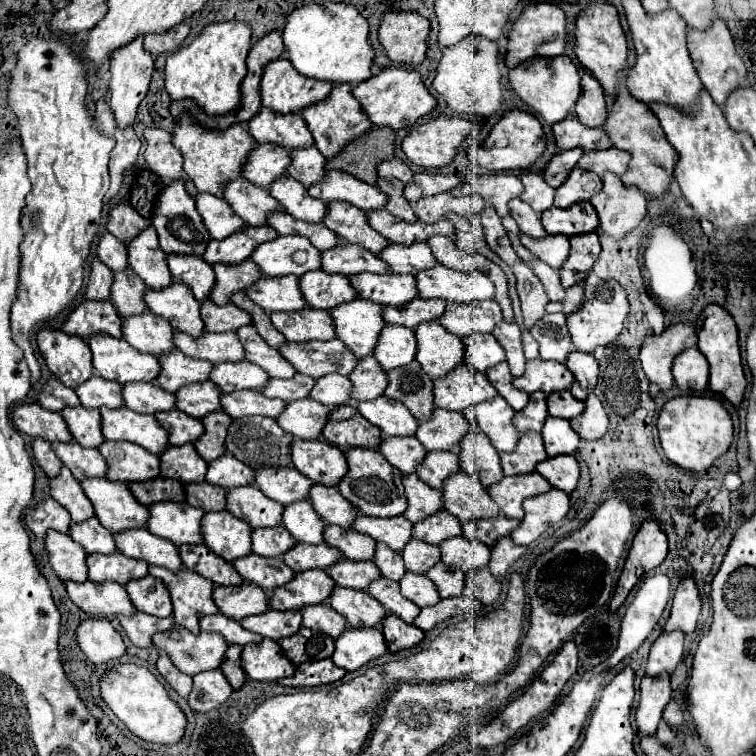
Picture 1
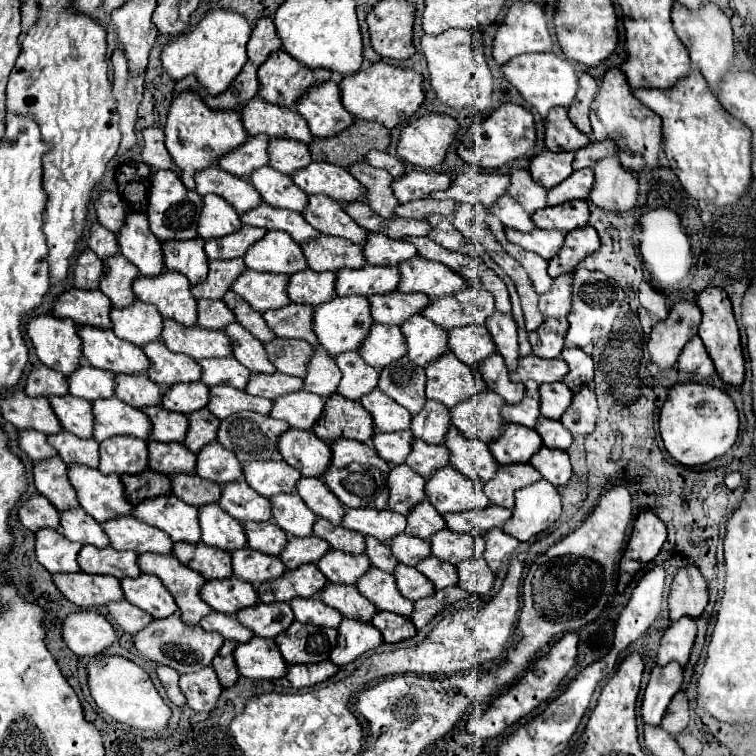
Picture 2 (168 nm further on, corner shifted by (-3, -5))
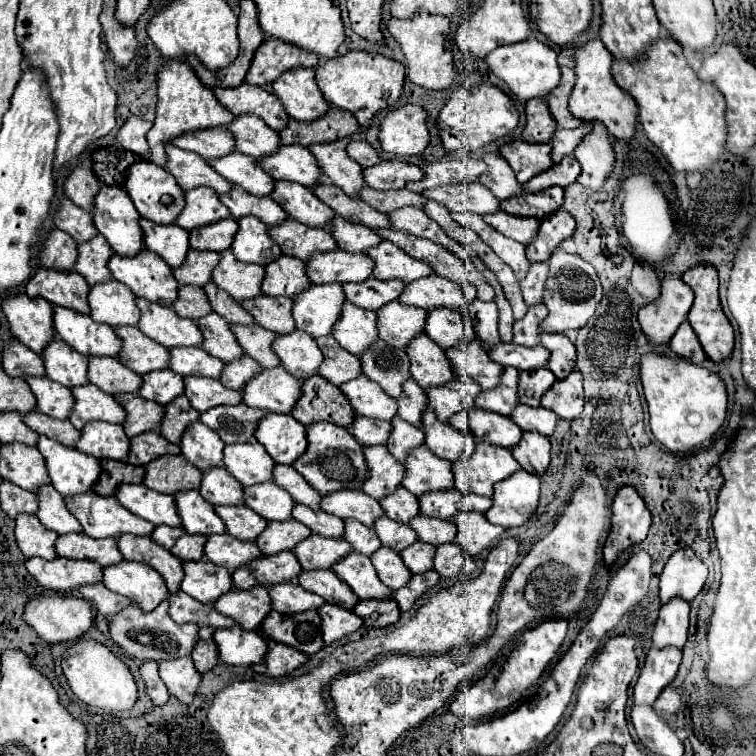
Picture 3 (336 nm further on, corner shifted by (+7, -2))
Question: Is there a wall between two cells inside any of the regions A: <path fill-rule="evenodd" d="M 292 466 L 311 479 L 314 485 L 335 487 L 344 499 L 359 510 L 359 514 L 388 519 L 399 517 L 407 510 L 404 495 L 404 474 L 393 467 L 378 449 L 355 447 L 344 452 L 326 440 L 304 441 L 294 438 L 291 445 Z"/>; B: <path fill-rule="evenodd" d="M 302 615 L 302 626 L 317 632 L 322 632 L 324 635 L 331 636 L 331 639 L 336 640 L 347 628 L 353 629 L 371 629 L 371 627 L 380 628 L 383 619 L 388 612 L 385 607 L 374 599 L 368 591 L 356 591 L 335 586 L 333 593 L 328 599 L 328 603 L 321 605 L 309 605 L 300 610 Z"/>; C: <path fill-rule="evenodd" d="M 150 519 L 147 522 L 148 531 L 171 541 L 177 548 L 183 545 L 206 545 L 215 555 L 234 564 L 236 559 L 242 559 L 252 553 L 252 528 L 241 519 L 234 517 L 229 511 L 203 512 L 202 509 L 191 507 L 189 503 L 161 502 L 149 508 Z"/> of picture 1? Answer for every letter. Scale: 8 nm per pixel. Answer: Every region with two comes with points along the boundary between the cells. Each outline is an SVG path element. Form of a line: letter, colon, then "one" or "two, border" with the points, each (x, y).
A: two, border (345, 452), (347, 470), (339, 480), (336, 488)
B: two, border (327, 603), (346, 620), (349, 626)
C: two, border (205, 512), (200, 522), (204, 543)

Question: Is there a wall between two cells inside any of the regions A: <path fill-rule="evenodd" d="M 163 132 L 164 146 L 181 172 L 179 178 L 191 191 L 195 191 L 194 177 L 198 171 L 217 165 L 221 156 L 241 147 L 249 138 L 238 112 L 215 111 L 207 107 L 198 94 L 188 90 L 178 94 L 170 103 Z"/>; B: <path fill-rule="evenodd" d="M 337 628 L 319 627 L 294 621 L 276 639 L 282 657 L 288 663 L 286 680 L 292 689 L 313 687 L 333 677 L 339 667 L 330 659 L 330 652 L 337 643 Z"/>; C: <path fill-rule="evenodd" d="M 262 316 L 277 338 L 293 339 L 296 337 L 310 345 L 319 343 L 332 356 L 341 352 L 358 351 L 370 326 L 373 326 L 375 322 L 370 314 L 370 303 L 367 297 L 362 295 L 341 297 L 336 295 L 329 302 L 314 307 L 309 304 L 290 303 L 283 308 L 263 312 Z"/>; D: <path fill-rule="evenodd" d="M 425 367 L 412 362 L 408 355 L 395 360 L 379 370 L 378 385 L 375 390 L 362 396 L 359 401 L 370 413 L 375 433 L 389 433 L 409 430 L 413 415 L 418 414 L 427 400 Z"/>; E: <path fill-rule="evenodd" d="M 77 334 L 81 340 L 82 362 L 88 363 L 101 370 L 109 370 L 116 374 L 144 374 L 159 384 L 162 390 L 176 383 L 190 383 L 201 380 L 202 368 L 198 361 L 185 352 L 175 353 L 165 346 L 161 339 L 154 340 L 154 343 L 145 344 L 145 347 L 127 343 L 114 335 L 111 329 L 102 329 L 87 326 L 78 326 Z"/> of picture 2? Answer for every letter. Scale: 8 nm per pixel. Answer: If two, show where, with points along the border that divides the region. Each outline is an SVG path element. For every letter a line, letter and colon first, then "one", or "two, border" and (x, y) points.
A: one
B: two, border (328, 660), (291, 663), (289, 665)
C: two, border (313, 307), (311, 328), (318, 342)
D: two, border (377, 386), (394, 399), (412, 415)
E: two, border (142, 347), (141, 349), (149, 362), (149, 367), (145, 372)

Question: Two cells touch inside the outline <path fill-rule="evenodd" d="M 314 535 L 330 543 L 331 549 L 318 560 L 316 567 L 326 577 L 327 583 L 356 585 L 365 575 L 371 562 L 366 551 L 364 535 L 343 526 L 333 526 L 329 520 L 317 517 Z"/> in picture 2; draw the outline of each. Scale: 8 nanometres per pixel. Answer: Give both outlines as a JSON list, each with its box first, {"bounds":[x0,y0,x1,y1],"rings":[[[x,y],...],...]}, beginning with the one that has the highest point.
[{"bounds":[313,517,366,554],"rings":[[[317,517],[313,526],[314,535],[330,543],[331,549],[348,554],[362,554],[366,551],[364,535],[343,526],[333,526],[329,520]]]},{"bounds":[316,549,371,585],"rings":[[[330,549],[318,560],[316,567],[326,577],[327,583],[356,585],[371,568],[371,562],[366,553],[355,555]]]}]

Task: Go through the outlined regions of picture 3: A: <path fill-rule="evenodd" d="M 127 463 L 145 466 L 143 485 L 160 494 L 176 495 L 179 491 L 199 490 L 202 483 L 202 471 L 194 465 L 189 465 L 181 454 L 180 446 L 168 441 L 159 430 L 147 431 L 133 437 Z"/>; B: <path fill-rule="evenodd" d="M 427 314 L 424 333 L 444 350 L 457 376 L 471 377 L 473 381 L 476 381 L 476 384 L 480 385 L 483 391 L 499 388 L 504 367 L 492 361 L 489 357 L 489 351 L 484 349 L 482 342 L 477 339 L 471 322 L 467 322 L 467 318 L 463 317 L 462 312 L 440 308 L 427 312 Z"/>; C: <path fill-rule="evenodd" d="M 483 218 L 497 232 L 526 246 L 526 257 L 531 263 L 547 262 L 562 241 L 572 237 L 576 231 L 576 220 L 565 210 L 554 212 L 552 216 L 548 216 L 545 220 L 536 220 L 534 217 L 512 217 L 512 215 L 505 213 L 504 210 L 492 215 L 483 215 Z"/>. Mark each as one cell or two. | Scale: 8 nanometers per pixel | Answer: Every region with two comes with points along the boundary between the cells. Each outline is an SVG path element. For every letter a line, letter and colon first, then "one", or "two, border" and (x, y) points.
A: two, border (180, 454), (162, 455), (144, 465)
B: two, border (476, 339), (461, 343), (457, 347), (450, 347), (446, 352)
C: two, border (540, 220), (538, 235), (526, 246)

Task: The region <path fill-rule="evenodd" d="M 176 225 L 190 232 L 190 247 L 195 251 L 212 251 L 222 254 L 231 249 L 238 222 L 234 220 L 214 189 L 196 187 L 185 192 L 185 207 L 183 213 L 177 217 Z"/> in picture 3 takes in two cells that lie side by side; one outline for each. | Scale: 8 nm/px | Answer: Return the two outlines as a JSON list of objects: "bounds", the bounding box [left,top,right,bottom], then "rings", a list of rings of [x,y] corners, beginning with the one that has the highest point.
[{"bounds":[176,186,230,232],"rings":[[[202,186],[185,192],[185,207],[177,217],[176,225],[192,232],[230,216],[229,209],[222,204],[214,189]]]},{"bounds":[190,216,238,254],"rings":[[[232,216],[190,232],[190,247],[195,251],[212,251],[222,254],[231,249],[238,232],[238,222]]]}]

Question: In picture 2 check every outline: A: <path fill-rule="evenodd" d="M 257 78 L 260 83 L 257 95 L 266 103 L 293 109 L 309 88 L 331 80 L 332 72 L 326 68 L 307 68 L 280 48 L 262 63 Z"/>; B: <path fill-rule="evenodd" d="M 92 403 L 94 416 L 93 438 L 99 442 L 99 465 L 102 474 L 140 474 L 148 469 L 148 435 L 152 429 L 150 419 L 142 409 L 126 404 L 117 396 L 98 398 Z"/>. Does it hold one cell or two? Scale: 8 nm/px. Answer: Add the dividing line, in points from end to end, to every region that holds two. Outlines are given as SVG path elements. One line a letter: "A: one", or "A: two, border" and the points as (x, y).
A: one
B: two, border (146, 441), (135, 435), (118, 434), (103, 439), (99, 443)

